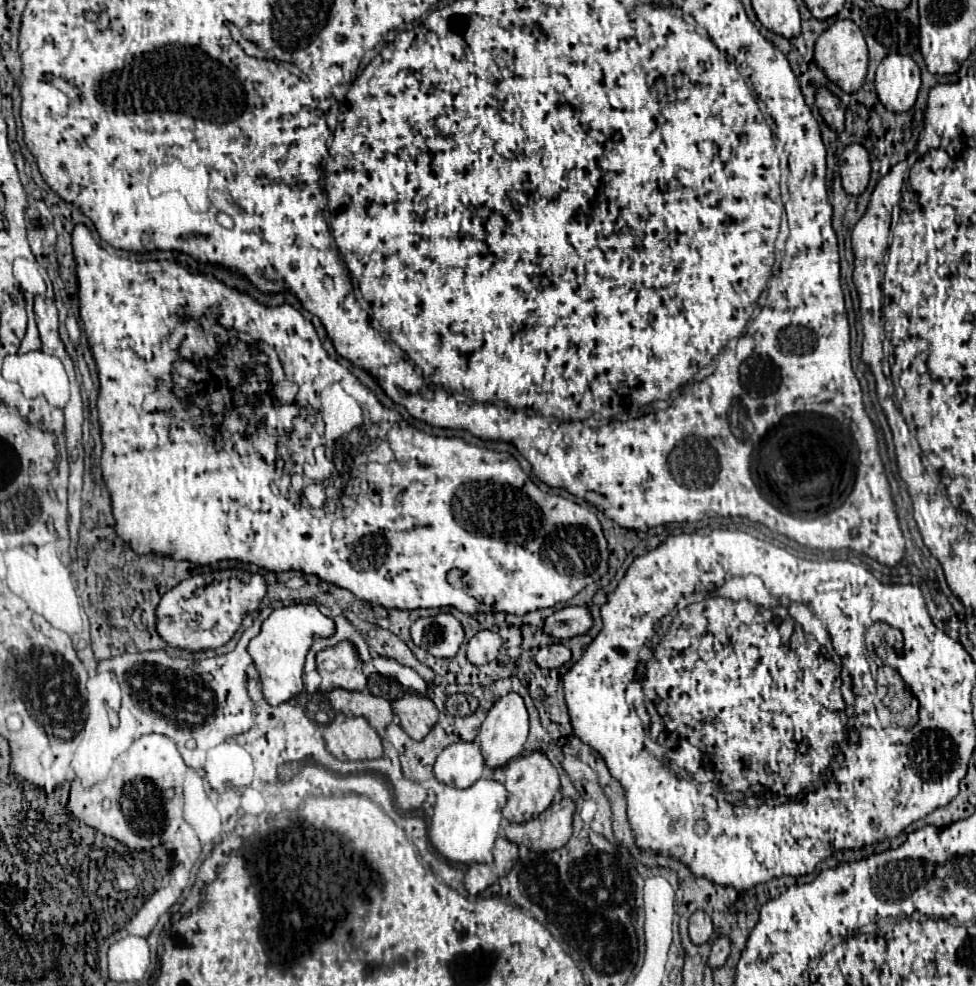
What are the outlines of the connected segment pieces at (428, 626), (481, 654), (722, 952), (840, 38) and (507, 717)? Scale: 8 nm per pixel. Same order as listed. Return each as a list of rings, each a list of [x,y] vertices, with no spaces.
[[[449,613],[421,617],[411,625],[411,639],[435,657],[453,657],[463,643],[463,627]]]
[[[479,631],[469,643],[467,643],[467,659],[473,665],[485,665],[493,661],[501,649],[501,637],[493,631]]]
[[[719,937],[719,939],[715,939],[713,941],[713,945],[711,945],[711,953],[709,953],[709,959],[707,959],[707,965],[711,967],[711,969],[717,969],[717,967],[723,967],[725,965],[725,961],[727,961],[727,957],[729,957],[729,939],[725,939],[725,937]]]
[[[835,21],[827,31],[819,35],[815,43],[815,63],[845,93],[859,91],[867,75],[867,45],[859,27],[853,21]]]
[[[509,693],[497,699],[479,729],[479,745],[481,745],[485,765],[489,769],[499,769],[499,767],[505,767],[511,759],[521,757],[525,749],[527,733],[529,733],[529,717],[527,717],[523,699],[517,693]]]

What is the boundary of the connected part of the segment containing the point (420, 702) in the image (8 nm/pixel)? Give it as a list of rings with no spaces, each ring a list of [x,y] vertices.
[[[403,695],[393,701],[393,711],[403,731],[415,741],[421,741],[437,723],[437,707],[425,695]]]

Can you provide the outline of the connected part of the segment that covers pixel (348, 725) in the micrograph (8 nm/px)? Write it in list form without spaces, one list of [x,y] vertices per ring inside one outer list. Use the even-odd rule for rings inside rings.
[[[339,713],[323,731],[327,751],[343,761],[379,759],[383,745],[377,731],[363,717],[345,717]]]

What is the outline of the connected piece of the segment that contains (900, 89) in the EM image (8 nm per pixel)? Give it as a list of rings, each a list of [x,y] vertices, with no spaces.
[[[887,55],[875,73],[875,91],[887,111],[905,113],[915,105],[921,73],[909,55]]]

